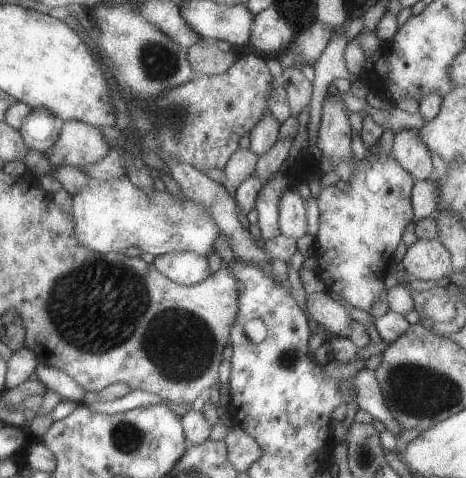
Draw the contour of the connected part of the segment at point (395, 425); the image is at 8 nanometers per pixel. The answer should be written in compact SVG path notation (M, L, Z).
M364 367L356 372L353 383L359 408L366 410L368 414L372 414L375 418L384 419L386 429L397 437L398 432L402 432L403 428L400 423L391 419L392 412L386 406L386 400L384 400L380 383L374 371Z

